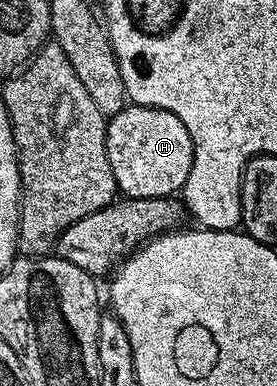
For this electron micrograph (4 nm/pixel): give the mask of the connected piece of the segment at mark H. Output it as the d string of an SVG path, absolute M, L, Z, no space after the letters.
M127 104L120 112L109 115L106 123L106 155L108 164L112 164L112 176L116 176L119 195L128 198L169 198L181 191L192 172L194 145L180 116L172 116L172 112L146 105Z

